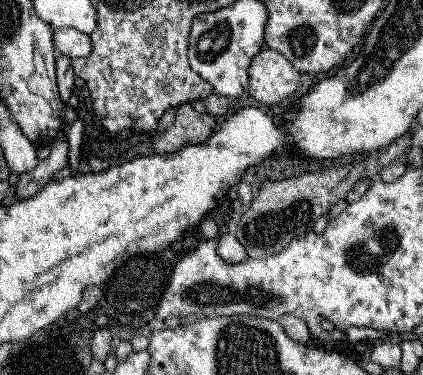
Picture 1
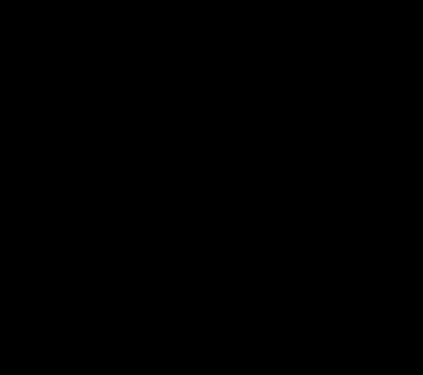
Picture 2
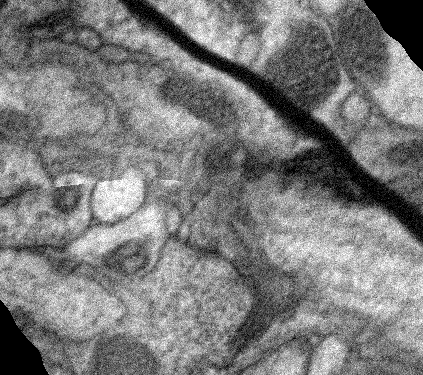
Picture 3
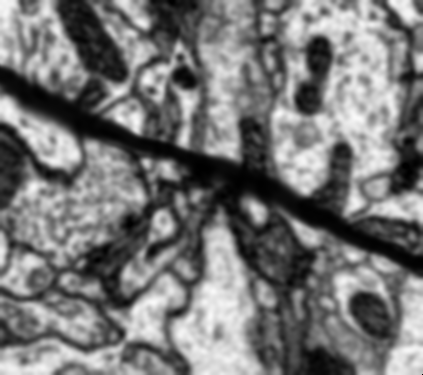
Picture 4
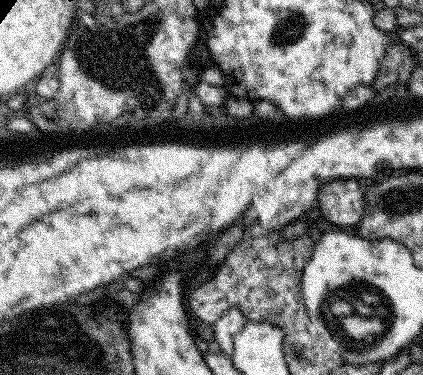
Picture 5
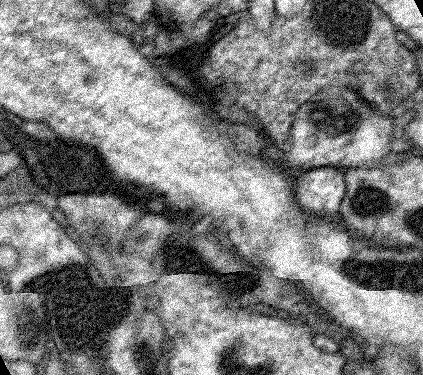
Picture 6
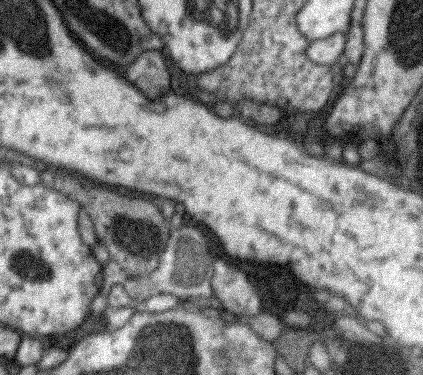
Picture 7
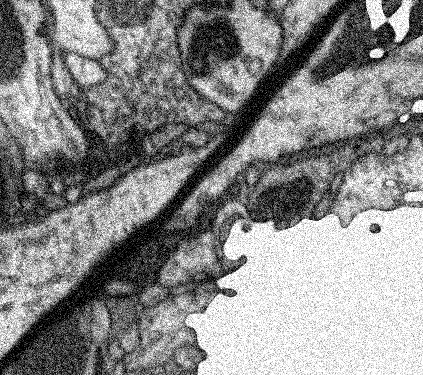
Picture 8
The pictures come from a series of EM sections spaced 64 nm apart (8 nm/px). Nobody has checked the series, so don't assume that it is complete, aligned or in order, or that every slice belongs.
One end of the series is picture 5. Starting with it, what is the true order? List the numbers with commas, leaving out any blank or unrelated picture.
5, 7, 8, 6, 1, 3, 4

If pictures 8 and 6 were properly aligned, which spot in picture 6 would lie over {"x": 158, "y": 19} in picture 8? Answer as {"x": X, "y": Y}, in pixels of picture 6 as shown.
{"x": 344, "y": 53}

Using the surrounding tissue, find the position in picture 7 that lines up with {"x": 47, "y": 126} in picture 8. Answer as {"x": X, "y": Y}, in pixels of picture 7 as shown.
{"x": 373, "y": 101}

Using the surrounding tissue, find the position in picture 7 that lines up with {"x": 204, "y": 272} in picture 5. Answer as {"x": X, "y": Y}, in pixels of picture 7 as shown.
{"x": 294, "y": 108}

